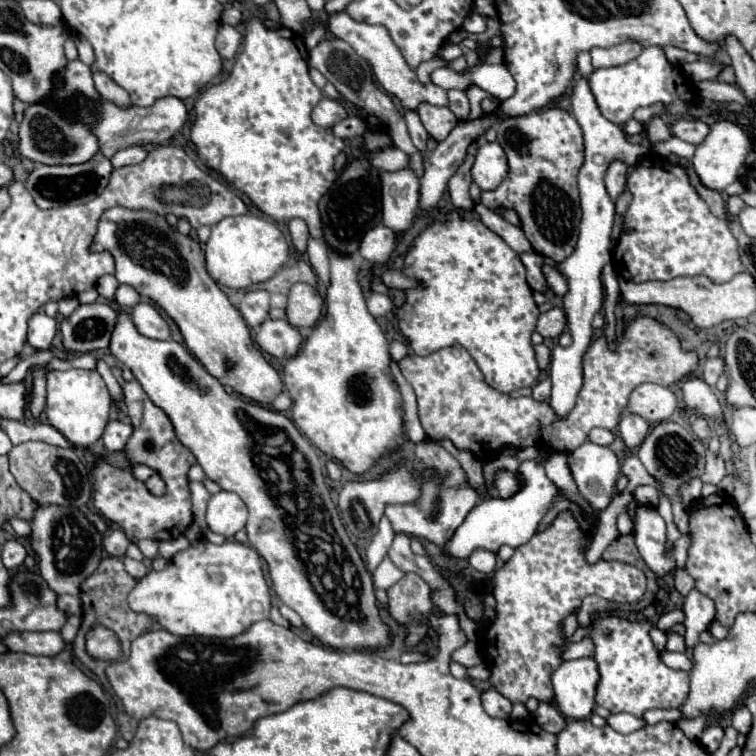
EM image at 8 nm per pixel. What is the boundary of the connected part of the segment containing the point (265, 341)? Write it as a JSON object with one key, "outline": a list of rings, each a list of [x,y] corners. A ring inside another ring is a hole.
{"outline":[[[264,320],[256,332],[256,344],[274,358],[292,358],[302,344],[302,336],[286,320]]]}

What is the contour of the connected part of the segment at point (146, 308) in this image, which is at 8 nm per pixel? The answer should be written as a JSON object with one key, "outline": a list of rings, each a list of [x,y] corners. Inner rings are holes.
{"outline":[[[140,302],[134,306],[132,322],[134,322],[136,330],[146,338],[154,338],[154,340],[168,340],[170,338],[170,328],[168,328],[166,320],[148,302]]]}

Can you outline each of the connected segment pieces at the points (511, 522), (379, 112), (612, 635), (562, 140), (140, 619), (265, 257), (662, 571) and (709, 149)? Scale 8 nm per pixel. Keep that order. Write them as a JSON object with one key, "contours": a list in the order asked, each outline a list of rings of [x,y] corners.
{"contours":[[[[536,460],[522,462],[518,472],[522,474],[524,490],[520,490],[520,494],[514,494],[508,500],[500,500],[500,498],[480,500],[470,510],[470,514],[466,516],[462,526],[456,530],[452,540],[446,544],[448,554],[452,554],[454,558],[468,558],[468,554],[476,548],[486,548],[486,550],[494,550],[494,552],[498,552],[498,548],[502,544],[518,548],[536,534],[538,522],[544,518],[544,514],[550,510],[550,506],[556,498],[556,486],[552,486],[552,482],[548,482],[548,478],[544,474],[544,466]]],[[[332,38],[332,40],[322,40],[312,52],[310,52],[310,58],[308,58],[308,64],[316,70],[320,70],[328,82],[332,82],[336,86],[336,90],[348,100],[352,102],[356,108],[364,110],[366,114],[372,114],[372,116],[378,116],[386,126],[388,126],[388,132],[390,132],[390,138],[394,142],[394,146],[398,146],[400,150],[404,150],[408,156],[410,156],[410,168],[420,176],[422,174],[422,154],[416,150],[416,146],[412,144],[410,136],[408,136],[408,130],[406,130],[406,124],[404,124],[404,118],[398,114],[398,110],[394,108],[390,96],[378,88],[378,84],[374,82],[372,78],[372,68],[370,64],[360,58],[354,48],[340,40],[340,38]]],[[[608,614],[608,616],[594,618],[588,630],[588,638],[594,642],[592,658],[598,664],[598,672],[600,672],[600,680],[596,686],[596,704],[608,708],[612,714],[630,712],[640,718],[650,708],[680,708],[688,696],[688,680],[690,680],[688,672],[672,670],[660,660],[660,652],[654,648],[648,636],[650,626],[652,626],[650,622],[628,622],[618,616]]],[[[546,106],[524,116],[504,118],[498,128],[498,142],[508,156],[508,176],[496,190],[482,192],[486,208],[514,208],[522,220],[522,232],[534,250],[562,262],[574,252],[580,224],[578,170],[584,164],[584,136],[576,118],[558,106]]],[[[104,558],[100,562],[100,566],[96,568],[94,574],[90,574],[84,582],[82,582],[82,604],[84,604],[84,614],[82,614],[82,626],[78,630],[78,636],[76,640],[72,642],[74,646],[74,656],[82,662],[84,668],[92,670],[96,676],[104,678],[104,666],[108,662],[104,660],[96,660],[92,658],[88,652],[86,652],[86,634],[94,628],[94,626],[104,626],[108,630],[112,630],[116,634],[116,638],[120,640],[120,646],[122,646],[122,652],[124,652],[124,658],[128,656],[128,650],[130,650],[130,642],[140,636],[142,632],[146,632],[152,624],[152,618],[146,616],[146,614],[136,614],[128,608],[128,602],[126,602],[126,596],[130,594],[132,586],[136,586],[136,580],[132,576],[126,574],[124,570],[124,564],[120,558]]],[[[242,214],[224,218],[216,226],[212,226],[204,254],[206,268],[218,284],[228,288],[246,288],[272,278],[286,264],[288,244],[274,222],[264,220],[256,214]]],[[[632,500],[628,504],[628,516],[634,524],[634,540],[640,556],[656,576],[666,576],[676,570],[672,556],[664,552],[666,542],[666,524],[662,516],[650,508]]],[[[716,120],[710,126],[710,132],[704,138],[704,142],[700,142],[696,146],[696,154],[692,158],[692,164],[694,164],[696,174],[704,182],[704,186],[722,192],[728,184],[732,184],[738,178],[738,170],[744,164],[744,158],[750,152],[750,148],[752,148],[752,142],[744,134],[740,124],[736,124],[732,120]]]]}

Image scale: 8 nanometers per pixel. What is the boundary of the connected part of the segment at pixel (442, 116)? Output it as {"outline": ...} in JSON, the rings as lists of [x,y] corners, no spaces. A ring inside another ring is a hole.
{"outline":[[[422,102],[418,106],[418,116],[420,116],[426,132],[430,134],[430,138],[434,138],[436,142],[442,142],[452,132],[452,128],[458,124],[458,120],[450,112],[450,108],[438,108],[438,106],[430,106],[426,102]]]}

